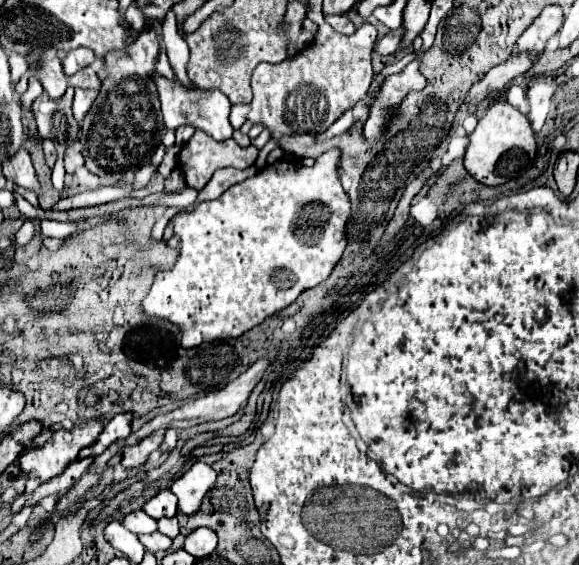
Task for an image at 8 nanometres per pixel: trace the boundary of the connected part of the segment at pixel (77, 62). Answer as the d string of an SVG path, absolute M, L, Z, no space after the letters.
M86 47L72 49L72 51L68 51L66 59L62 61L62 71L66 75L74 75L76 71L92 65L94 59L96 59L96 55L92 55L92 49L86 49Z

